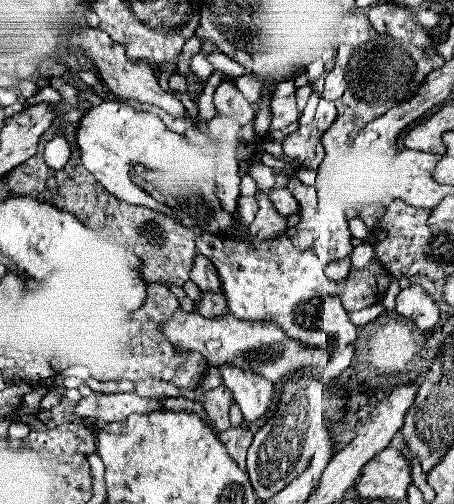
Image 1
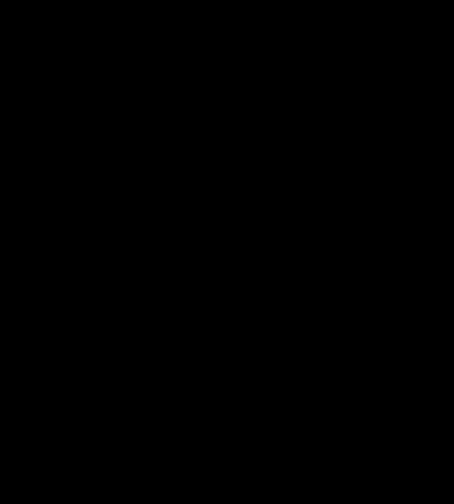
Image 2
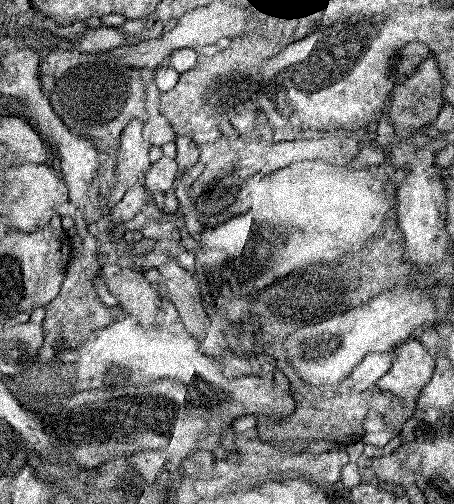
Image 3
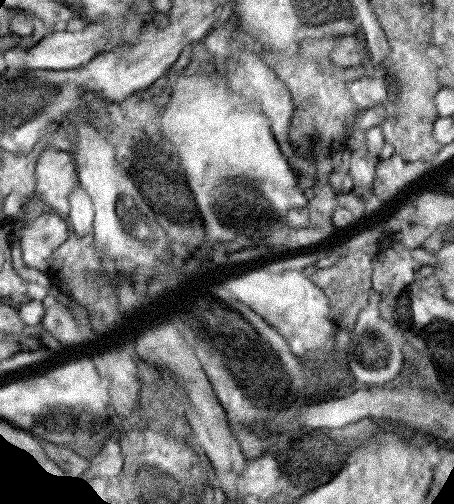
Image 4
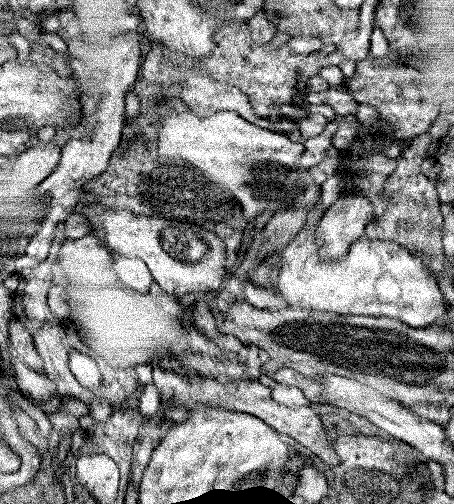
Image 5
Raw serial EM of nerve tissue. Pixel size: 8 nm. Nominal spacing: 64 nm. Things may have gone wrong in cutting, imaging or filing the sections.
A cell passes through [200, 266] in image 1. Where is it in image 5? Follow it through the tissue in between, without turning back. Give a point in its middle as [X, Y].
[264, 275]

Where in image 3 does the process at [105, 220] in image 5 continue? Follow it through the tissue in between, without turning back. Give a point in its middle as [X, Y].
[324, 355]

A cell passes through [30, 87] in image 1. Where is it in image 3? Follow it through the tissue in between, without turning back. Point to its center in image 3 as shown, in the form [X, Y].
[451, 154]

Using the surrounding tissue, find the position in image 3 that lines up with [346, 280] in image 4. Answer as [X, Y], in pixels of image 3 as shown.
[78, 309]

